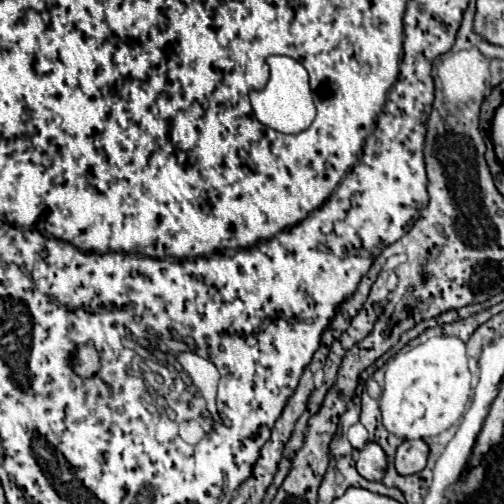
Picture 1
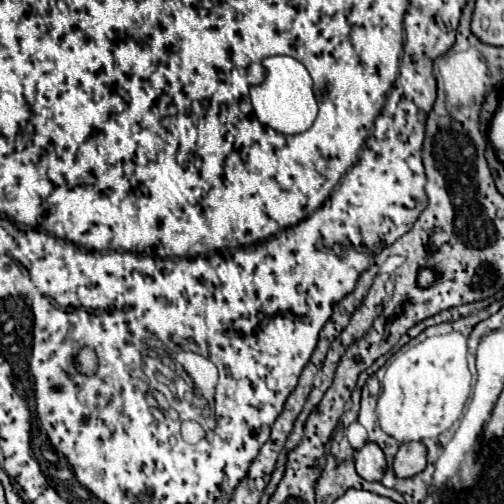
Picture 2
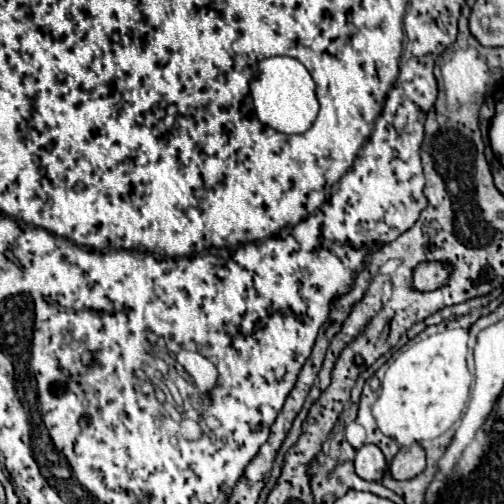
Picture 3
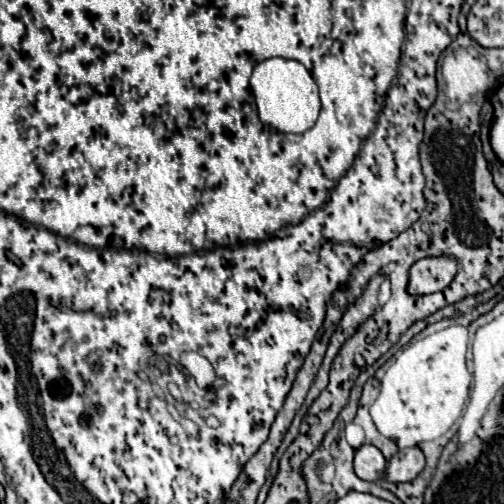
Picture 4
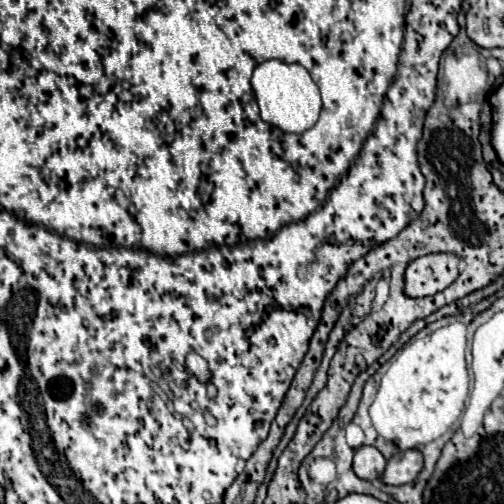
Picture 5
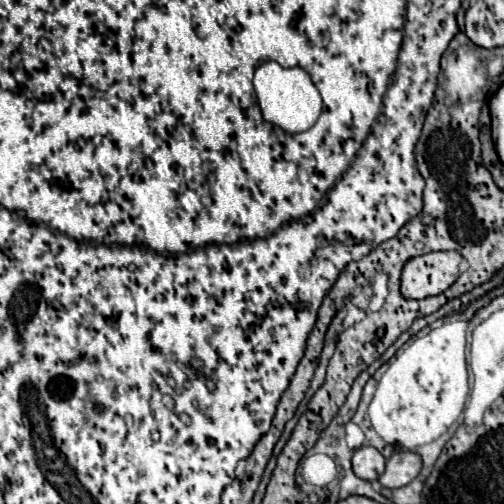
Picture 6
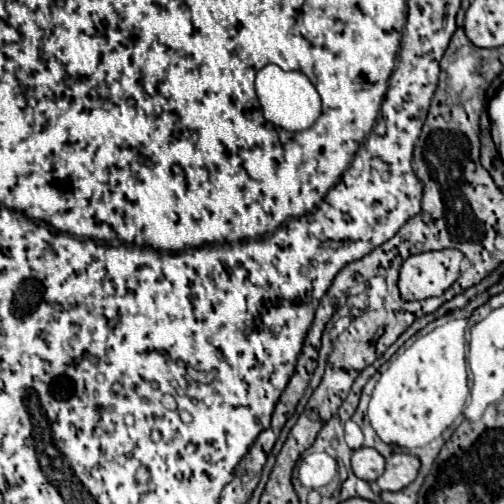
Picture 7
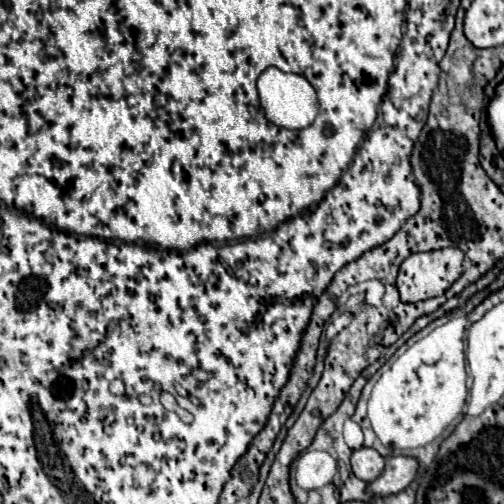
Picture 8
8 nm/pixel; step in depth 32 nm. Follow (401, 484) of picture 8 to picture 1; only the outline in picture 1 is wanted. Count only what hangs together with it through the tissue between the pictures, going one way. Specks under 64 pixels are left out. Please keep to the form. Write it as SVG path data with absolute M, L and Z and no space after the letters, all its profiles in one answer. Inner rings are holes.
M404 440L396 452L396 472L400 476L410 476L426 468L428 446L424 440Z

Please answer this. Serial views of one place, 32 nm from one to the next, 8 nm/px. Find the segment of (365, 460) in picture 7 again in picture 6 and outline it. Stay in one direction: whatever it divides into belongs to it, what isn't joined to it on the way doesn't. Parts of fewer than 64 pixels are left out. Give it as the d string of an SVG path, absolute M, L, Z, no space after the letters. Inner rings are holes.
M362 446L354 450L352 468L354 468L354 474L362 480L368 480L368 482L378 480L378 476L384 472L384 456L372 446Z

